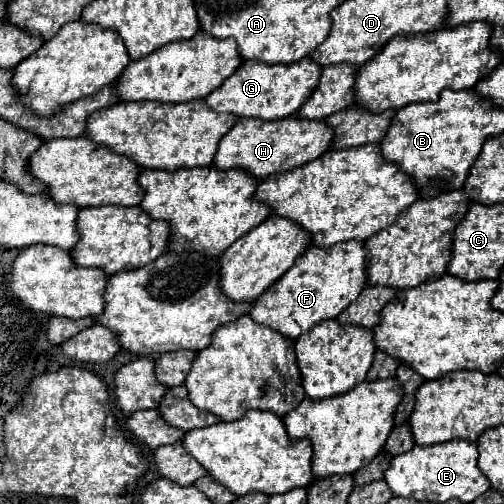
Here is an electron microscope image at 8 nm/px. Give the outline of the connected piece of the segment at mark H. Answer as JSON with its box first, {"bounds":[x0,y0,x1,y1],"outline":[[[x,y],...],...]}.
{"bounds":[214,115,332,179],"outline":[[[296,115],[264,121],[264,119],[238,119],[228,135],[222,137],[220,147],[214,157],[214,165],[220,169],[234,169],[242,167],[252,173],[256,179],[264,179],[272,173],[282,173],[296,169],[322,153],[328,151],[328,141],[332,141],[332,129],[324,125],[324,121],[308,121]]]}

